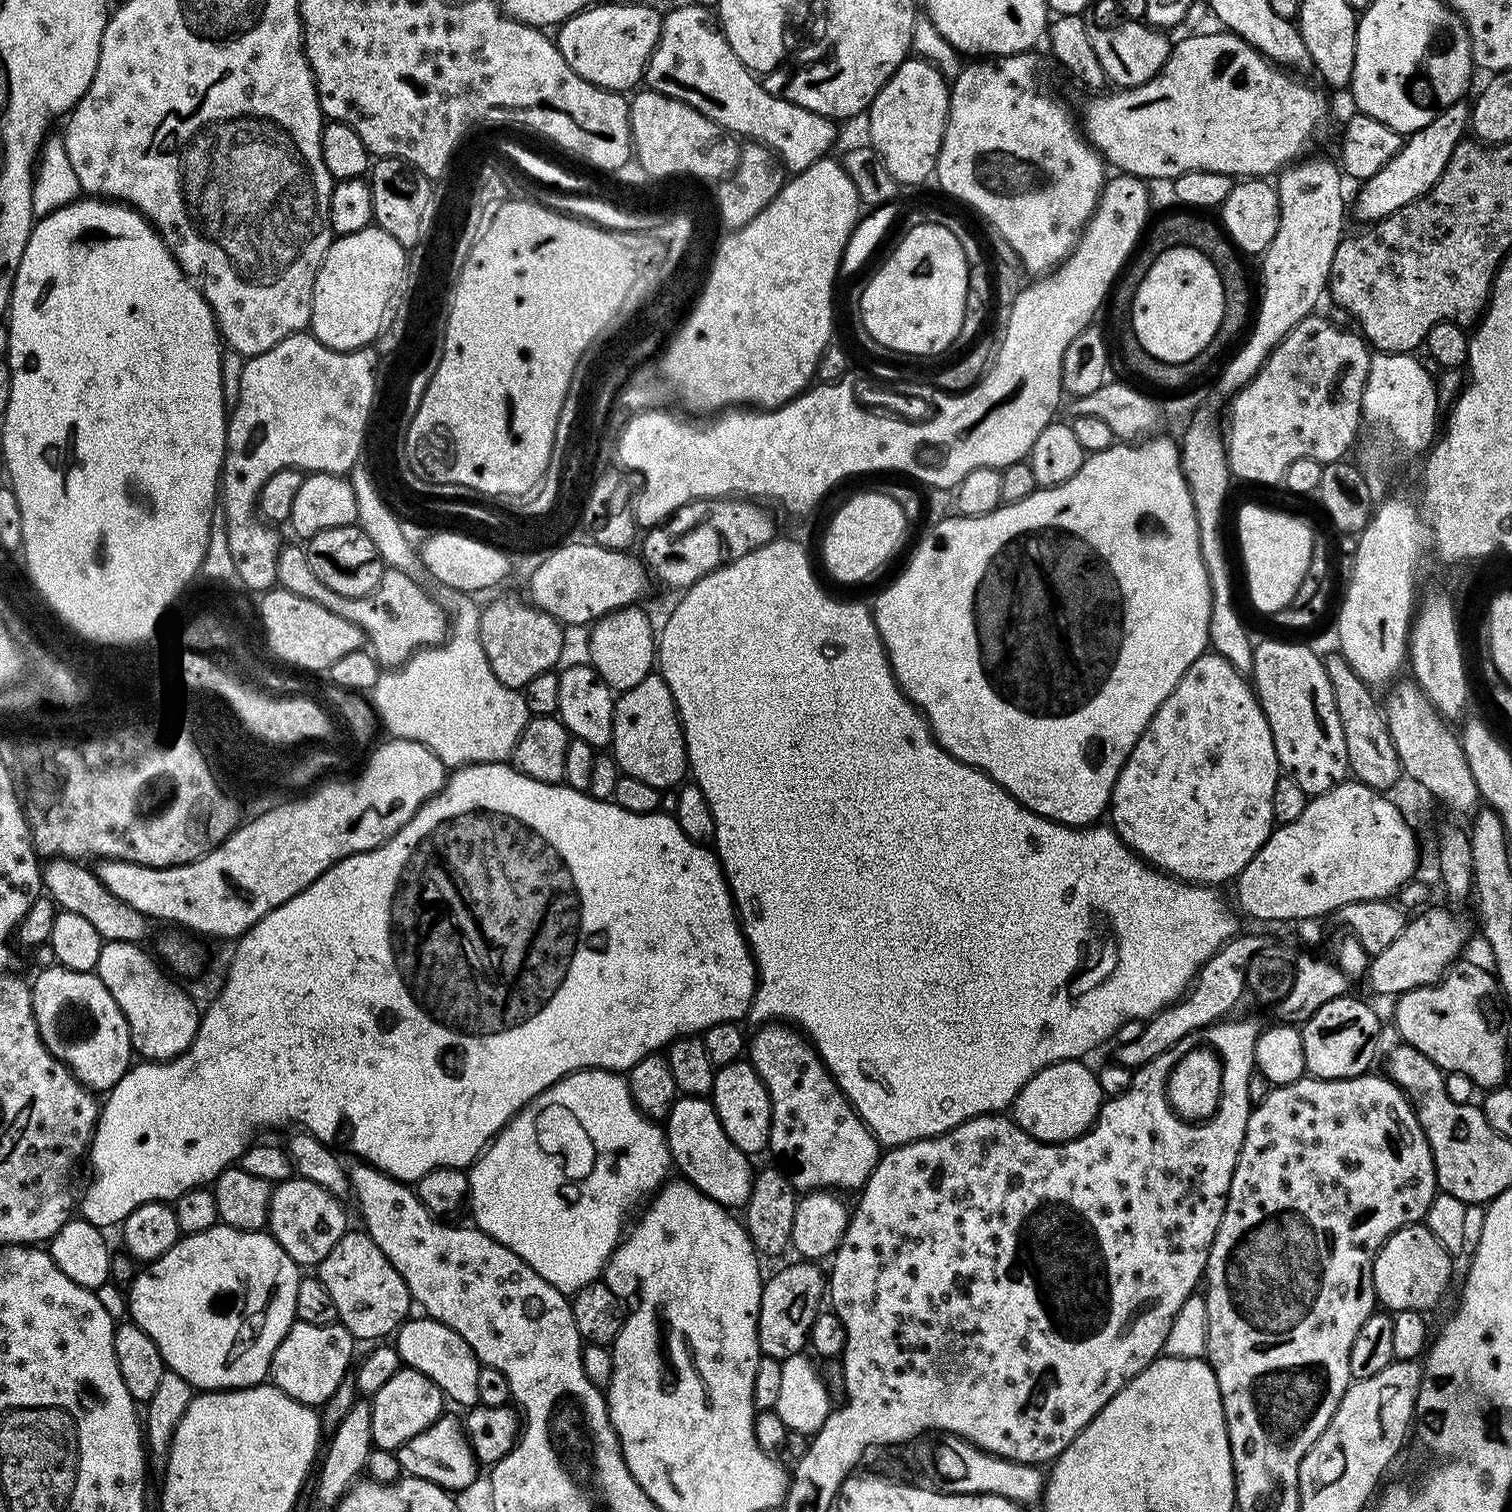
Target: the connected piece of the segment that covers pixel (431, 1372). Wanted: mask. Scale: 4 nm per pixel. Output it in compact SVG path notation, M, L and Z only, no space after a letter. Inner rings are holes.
M409 1318L394 1333L394 1347L401 1365L426 1374L426 1378L433 1380L451 1403L453 1400L463 1406L475 1405L478 1401L478 1370L482 1365L474 1350L470 1350L462 1334L450 1330L450 1326L431 1318L423 1319Z

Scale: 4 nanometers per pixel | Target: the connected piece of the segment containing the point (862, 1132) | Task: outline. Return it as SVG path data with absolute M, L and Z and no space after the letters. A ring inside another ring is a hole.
M769 1022L755 1029L756 1037L750 1040L750 1063L762 1078L772 1103L772 1125L768 1135L770 1152L784 1159L792 1187L807 1194L817 1190L863 1189L882 1155L881 1145L872 1131L864 1125L852 1103L836 1085L828 1068L820 1060L811 1043L795 1027L784 1022Z

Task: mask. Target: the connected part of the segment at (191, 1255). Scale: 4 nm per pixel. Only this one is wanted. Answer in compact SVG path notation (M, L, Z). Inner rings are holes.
M217 1226L205 1232L194 1232L185 1235L177 1240L173 1248L166 1250L166 1254L162 1254L159 1258L137 1271L135 1278L132 1279L132 1283L127 1289L127 1292L129 1291L128 1312L132 1315L129 1317L131 1323L137 1324L142 1331L150 1334L154 1346L158 1346L158 1350L162 1354L165 1369L186 1378L186 1382L191 1384L193 1389L231 1390L234 1388L251 1388L253 1384L261 1383L269 1375L274 1350L278 1350L282 1338L286 1338L290 1326L296 1320L294 1298L298 1294L298 1282L301 1275L301 1265L295 1264L290 1258L290 1254L286 1254L286 1250L282 1250L282 1246L278 1246L276 1239L267 1231L243 1232L237 1228Z

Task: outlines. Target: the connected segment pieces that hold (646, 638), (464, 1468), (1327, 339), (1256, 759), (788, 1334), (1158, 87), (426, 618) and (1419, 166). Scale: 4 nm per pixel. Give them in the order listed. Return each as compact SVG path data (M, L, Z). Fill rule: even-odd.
M640 606L618 608L591 625L592 637L588 652L592 655L591 667L608 683L613 693L619 694L638 686L642 678L650 675L658 656L658 636Z
M451 1414L441 1416L429 1428L422 1430L422 1434L410 1438L401 1448L397 1448L394 1460L407 1475L429 1480L439 1488L449 1490L470 1486L478 1475L478 1461L472 1453L471 1444L468 1443L468 1434L463 1423L457 1417L455 1420Z
M1313 314L1306 317L1266 358L1266 362L1258 370L1258 374L1244 385L1239 392L1231 397L1232 405L1228 408L1228 428L1226 424L1226 447L1228 449L1228 465L1232 467L1233 477L1237 481L1253 480L1256 484L1280 484L1283 481L1287 468L1292 462L1298 459L1314 459L1320 465L1332 464L1336 460L1343 460L1349 455L1348 451L1352 448L1352 443L1356 440L1356 431L1362 428L1362 394L1366 386L1366 374L1368 373L1368 362L1370 359L1370 348L1363 335L1355 331L1347 332L1344 328L1335 328L1326 317L1321 314Z
M1208 650L1204 655L1197 658L1182 674L1175 690L1168 695L1166 702L1158 706L1154 718L1146 726L1146 730L1138 738L1130 758L1122 766L1122 770L1116 779L1116 785L1112 791L1112 802L1110 805L1111 827L1122 837L1124 843L1151 867L1161 869L1174 876L1185 884L1193 886L1221 886L1227 882L1235 881L1242 869L1258 854L1258 850L1268 841L1272 833L1274 821L1274 782L1282 775L1282 769L1278 762L1278 754L1274 746L1274 738L1270 734L1270 726L1266 714L1260 708L1260 702L1256 698L1253 685L1226 658L1217 656L1215 652Z
M796 1262L788 1264L781 1272L776 1272L772 1277L763 1281L764 1289L760 1299L760 1313L758 1314L758 1346L763 1355L781 1362L790 1356L799 1356L805 1351L809 1343L811 1326L814 1325L816 1316L821 1315L820 1299L826 1296L826 1272L820 1269L816 1262Z
M1227 30L1220 32L1208 32L1205 36L1188 36L1185 40L1177 42L1167 53L1164 68L1157 75L1152 76L1144 84L1139 84L1133 88L1120 88L1112 92L1109 96L1096 94L1092 101L1084 108L1084 124L1082 120L1082 132L1089 144L1100 153L1101 157L1109 165L1112 164L1121 173L1129 176L1138 176L1145 182L1152 180L1165 180L1171 182L1176 177L1193 172L1194 170L1206 170L1207 172L1217 172L1226 174L1233 178L1268 178L1279 173L1288 167L1289 164L1298 160L1304 153L1309 151L1308 143L1312 140L1312 135L1316 132L1316 127L1320 124L1320 119L1328 112L1328 100L1316 88L1311 88L1304 80L1295 80L1291 71L1285 70L1267 60L1259 50L1252 48L1241 36L1235 36Z
M299 543L281 547L278 554L276 584L290 590L290 594L298 594L298 598L310 598L310 602L326 606L326 610L338 614L338 618L346 618L346 622L354 622L354 626L364 631L372 655L384 666L403 666L421 648L443 644L450 631L449 613L420 583L415 576L388 570L373 592L350 598L330 590L330 586L320 581L318 574L310 570L310 562Z
M1463 103L1451 104L1449 108L1437 114L1434 122L1430 122L1422 130L1411 133L1404 145L1374 174L1374 178L1363 181L1359 185L1360 193L1356 196L1356 216L1360 222L1375 222L1394 214L1394 210L1402 210L1410 202L1425 196L1442 178L1446 170L1446 162L1450 162L1450 154L1454 154L1454 146L1465 139L1466 129L1470 124L1470 112Z

